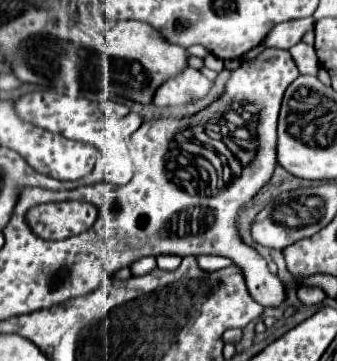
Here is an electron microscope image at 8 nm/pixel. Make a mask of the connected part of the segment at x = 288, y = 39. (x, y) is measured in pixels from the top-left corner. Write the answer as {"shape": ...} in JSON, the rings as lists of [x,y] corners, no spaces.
{"shape":[[[314,18],[282,22],[270,30],[270,34],[264,38],[262,44],[268,48],[290,48],[298,44],[302,36],[314,28],[315,22]]]}

